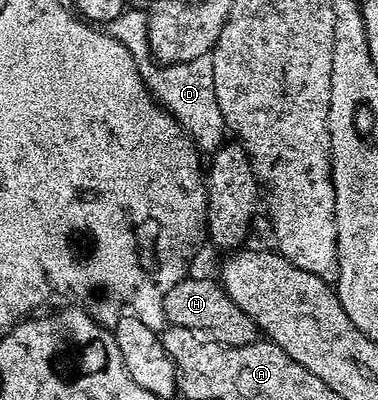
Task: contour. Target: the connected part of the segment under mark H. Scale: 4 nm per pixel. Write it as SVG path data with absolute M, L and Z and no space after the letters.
M183 278L170 292L164 294L164 321L168 326L181 326L193 330L205 339L221 342L223 346L245 346L257 341L258 331L254 320L230 300L219 281L208 278Z

